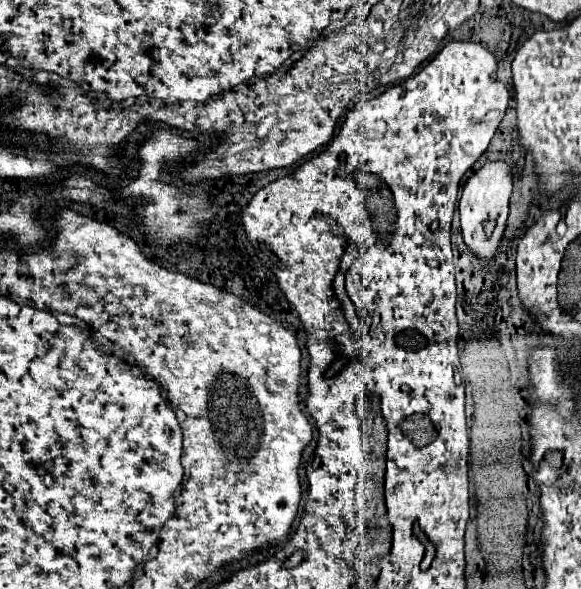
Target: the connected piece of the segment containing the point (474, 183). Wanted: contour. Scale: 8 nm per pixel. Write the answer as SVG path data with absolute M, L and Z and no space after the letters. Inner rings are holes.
M503 162L485 164L483 168L475 170L473 176L463 186L461 200L459 200L463 242L473 252L473 256L477 256L485 266L489 266L493 262L493 258L497 256L497 250L499 250L499 244L501 244L501 238L503 238L503 232L507 226L511 188L513 188L513 172L511 172L511 166L507 166ZM487 218L497 220L497 226L495 226L495 232L491 234L491 238L485 238L485 232L483 232L483 220L487 220Z

